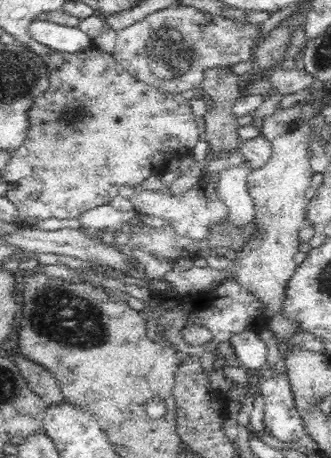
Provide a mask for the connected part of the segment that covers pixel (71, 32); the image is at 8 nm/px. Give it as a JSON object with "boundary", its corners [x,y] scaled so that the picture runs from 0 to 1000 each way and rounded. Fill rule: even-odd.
{"boundary":[[[106,44],[88,50],[88,79],[163,114],[233,116],[266,109],[284,94],[236,57]]]}

